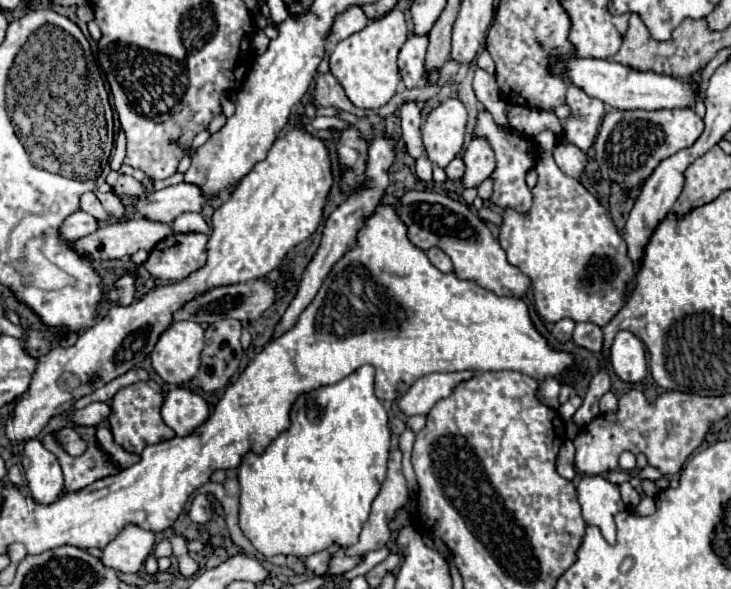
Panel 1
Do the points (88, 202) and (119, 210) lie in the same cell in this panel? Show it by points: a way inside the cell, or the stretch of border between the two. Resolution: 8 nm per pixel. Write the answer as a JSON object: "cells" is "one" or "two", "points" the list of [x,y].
{"cells":"two","points":[[96,192],[98,200],[100,200],[102,206],[106,209],[106,212],[108,212],[109,215]]}

